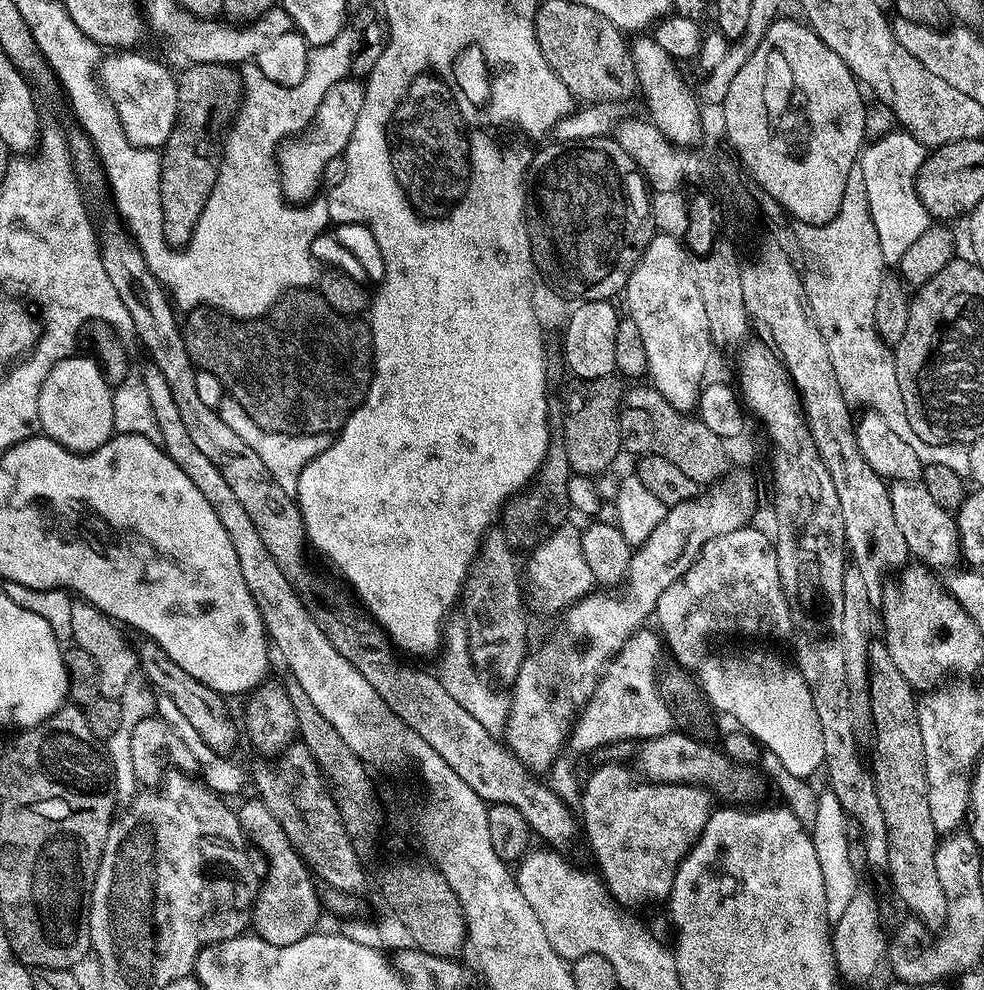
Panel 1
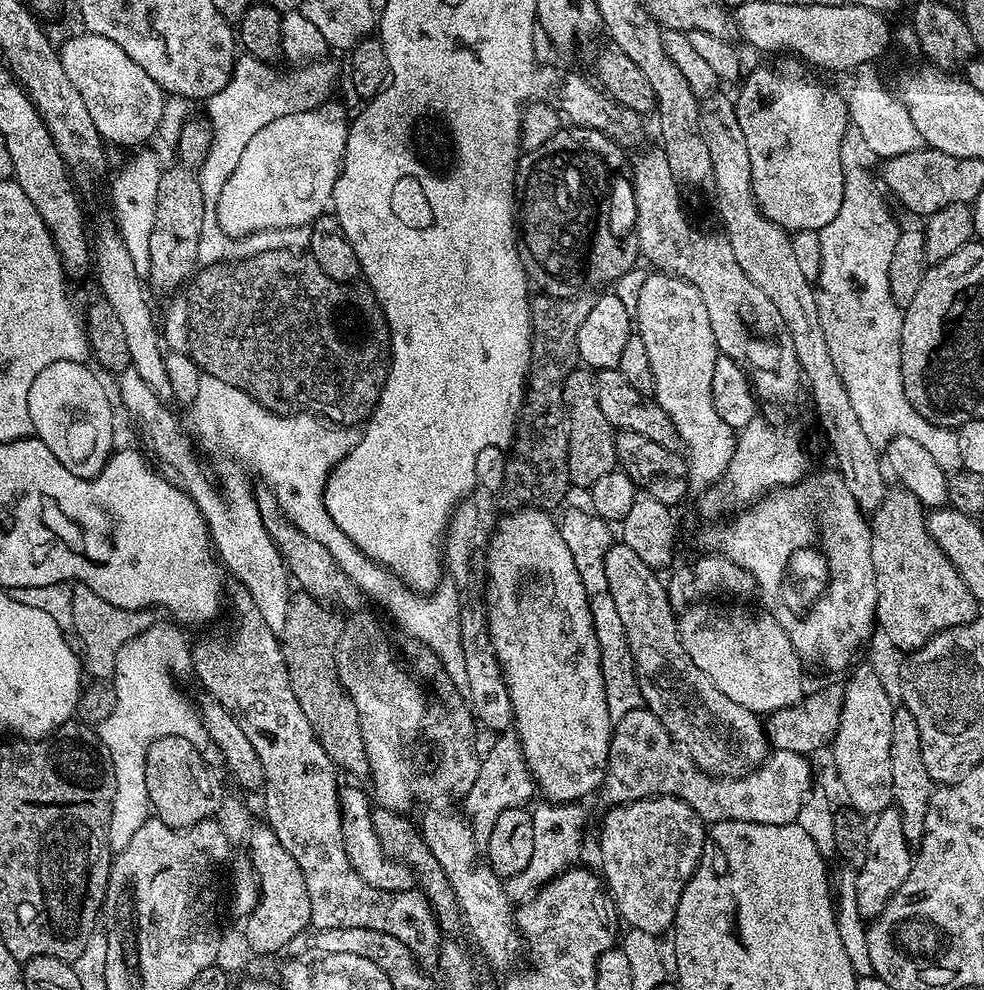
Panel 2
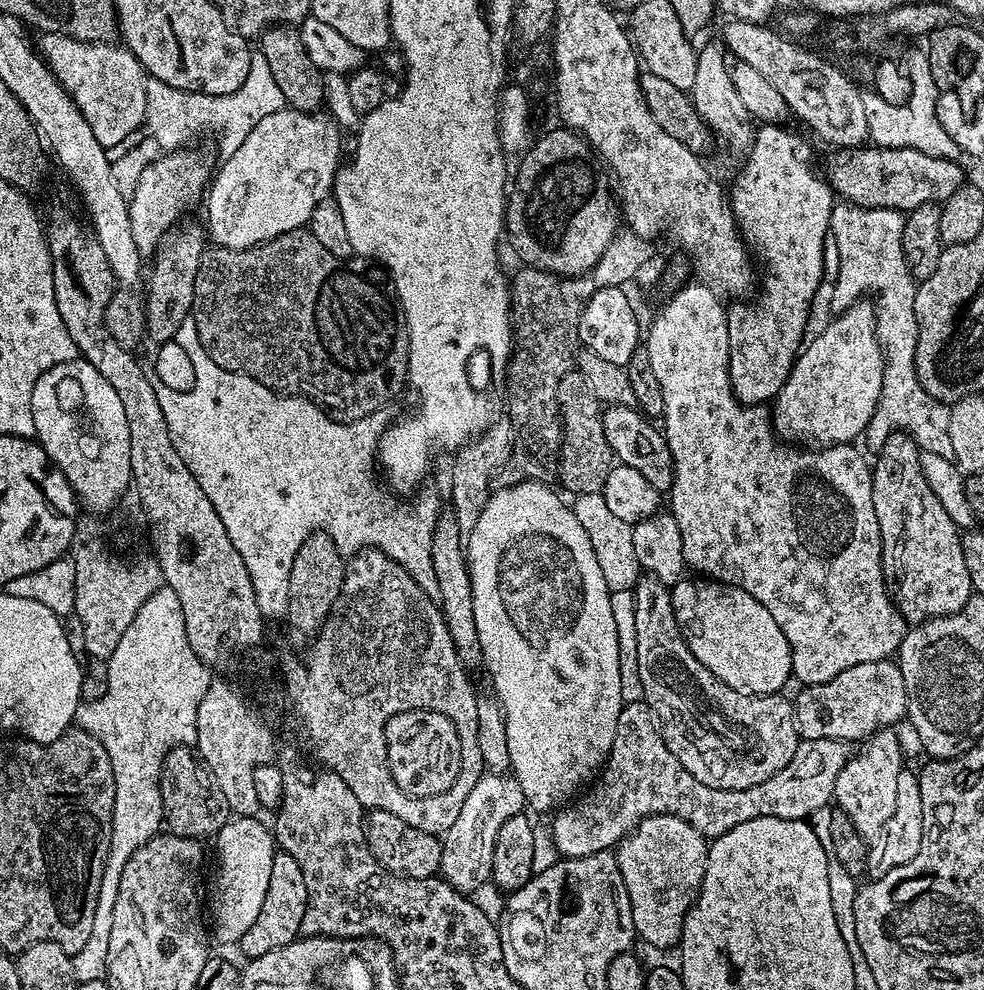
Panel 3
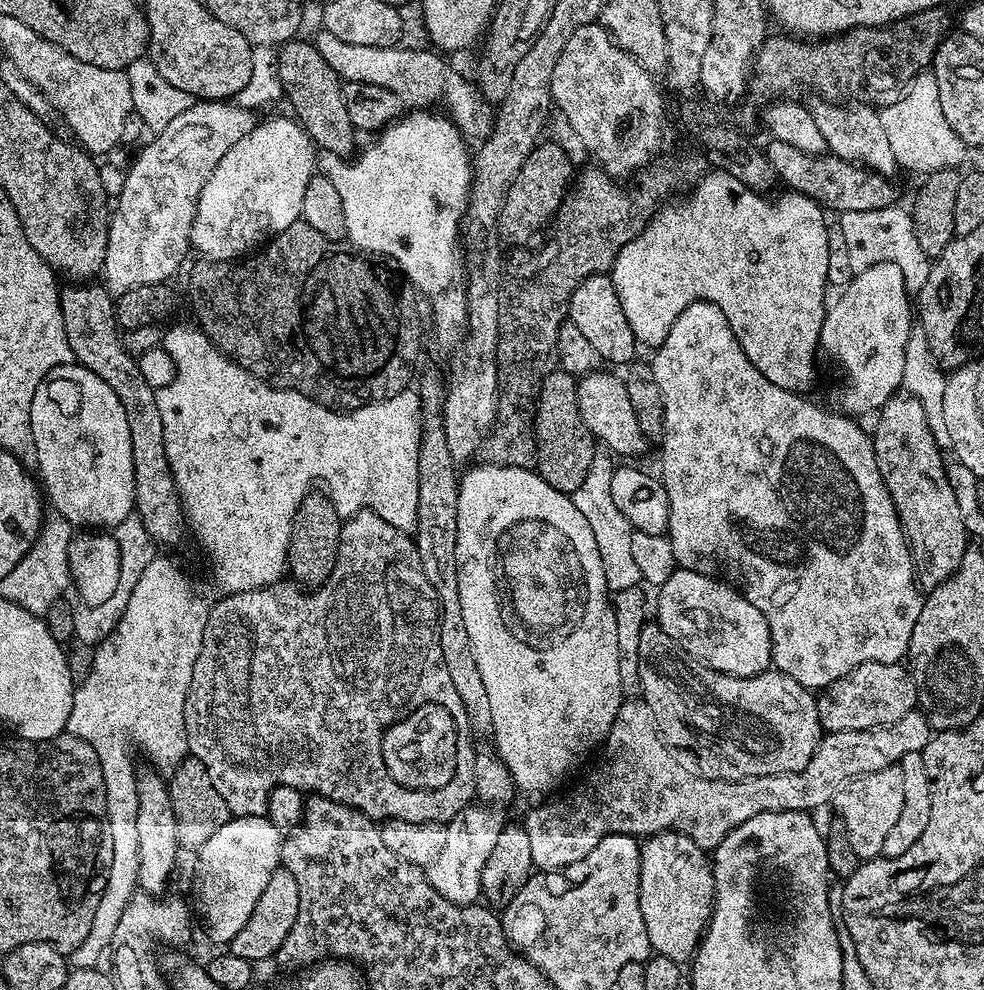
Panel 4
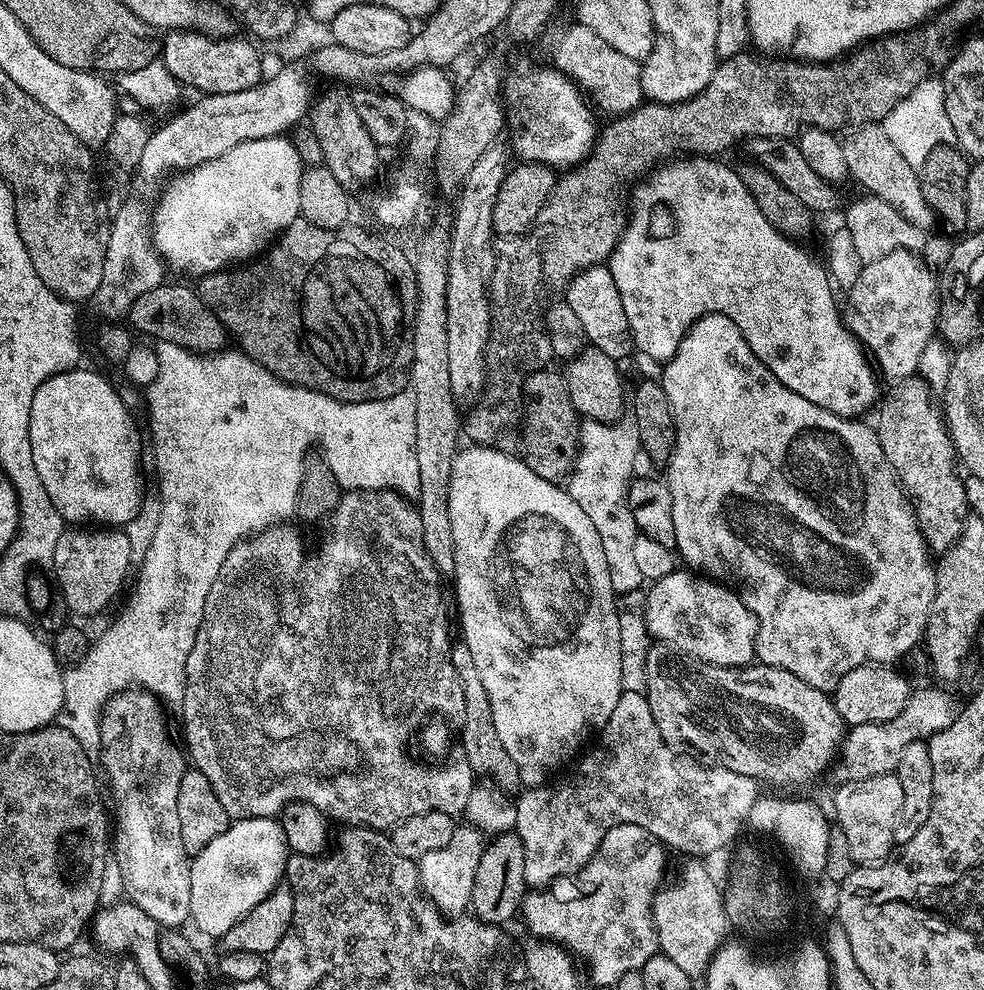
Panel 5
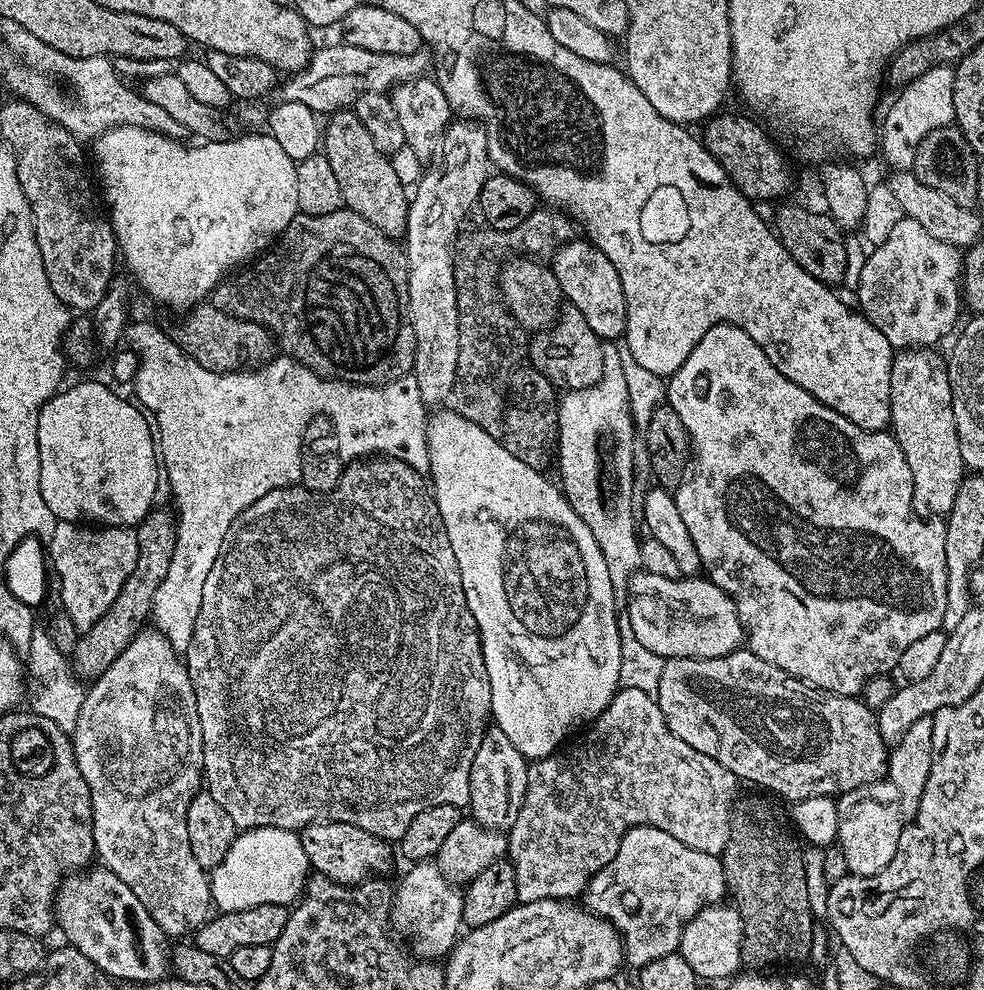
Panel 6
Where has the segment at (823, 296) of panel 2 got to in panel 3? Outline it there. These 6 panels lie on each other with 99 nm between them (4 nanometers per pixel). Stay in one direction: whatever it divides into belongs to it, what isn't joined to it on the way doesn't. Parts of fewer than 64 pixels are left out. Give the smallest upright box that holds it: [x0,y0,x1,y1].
[830,202,955,461]

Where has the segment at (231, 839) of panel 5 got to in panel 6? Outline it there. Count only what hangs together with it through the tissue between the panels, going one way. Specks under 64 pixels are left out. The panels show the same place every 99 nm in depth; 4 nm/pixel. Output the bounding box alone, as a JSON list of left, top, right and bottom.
[209,827,311,912]

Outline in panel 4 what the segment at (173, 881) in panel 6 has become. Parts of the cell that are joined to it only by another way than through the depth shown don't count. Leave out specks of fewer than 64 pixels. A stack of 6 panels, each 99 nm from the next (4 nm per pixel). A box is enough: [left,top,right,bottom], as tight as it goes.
[136,770,176,894]

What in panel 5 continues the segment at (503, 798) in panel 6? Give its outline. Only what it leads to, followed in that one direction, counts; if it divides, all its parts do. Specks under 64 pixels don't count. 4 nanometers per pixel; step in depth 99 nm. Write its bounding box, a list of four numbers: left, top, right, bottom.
[452,642,521,793]

